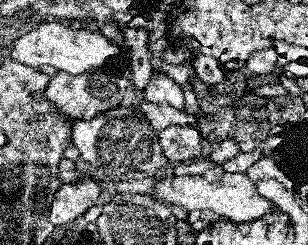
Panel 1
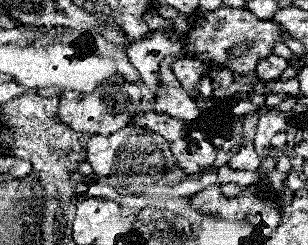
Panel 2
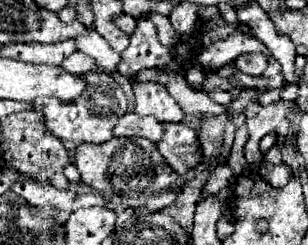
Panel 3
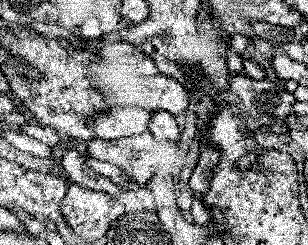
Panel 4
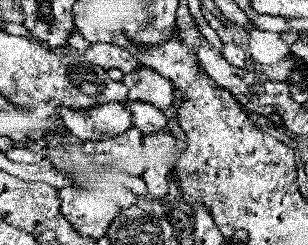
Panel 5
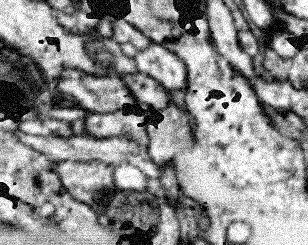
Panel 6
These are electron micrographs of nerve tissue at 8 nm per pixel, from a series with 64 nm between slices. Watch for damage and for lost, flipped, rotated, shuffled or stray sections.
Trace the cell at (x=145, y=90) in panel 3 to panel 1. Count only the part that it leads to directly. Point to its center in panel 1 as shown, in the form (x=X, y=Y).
(x=161, y=89)

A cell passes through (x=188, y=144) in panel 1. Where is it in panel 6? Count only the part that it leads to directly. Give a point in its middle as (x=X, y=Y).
(x=148, y=92)

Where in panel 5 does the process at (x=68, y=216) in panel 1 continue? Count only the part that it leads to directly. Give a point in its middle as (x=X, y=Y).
(x=91, y=211)

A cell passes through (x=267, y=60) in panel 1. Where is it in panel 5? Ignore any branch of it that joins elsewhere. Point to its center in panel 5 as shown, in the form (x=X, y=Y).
(x=233, y=54)

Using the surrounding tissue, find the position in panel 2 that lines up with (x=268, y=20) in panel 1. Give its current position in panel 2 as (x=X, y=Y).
(x=278, y=29)

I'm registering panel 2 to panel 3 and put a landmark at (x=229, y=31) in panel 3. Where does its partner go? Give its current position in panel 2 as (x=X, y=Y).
(x=246, y=29)

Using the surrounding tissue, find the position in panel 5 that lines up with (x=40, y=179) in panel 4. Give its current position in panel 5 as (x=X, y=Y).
(x=37, y=189)

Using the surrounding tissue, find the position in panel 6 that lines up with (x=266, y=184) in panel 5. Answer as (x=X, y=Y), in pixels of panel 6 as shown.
(x=269, y=180)

